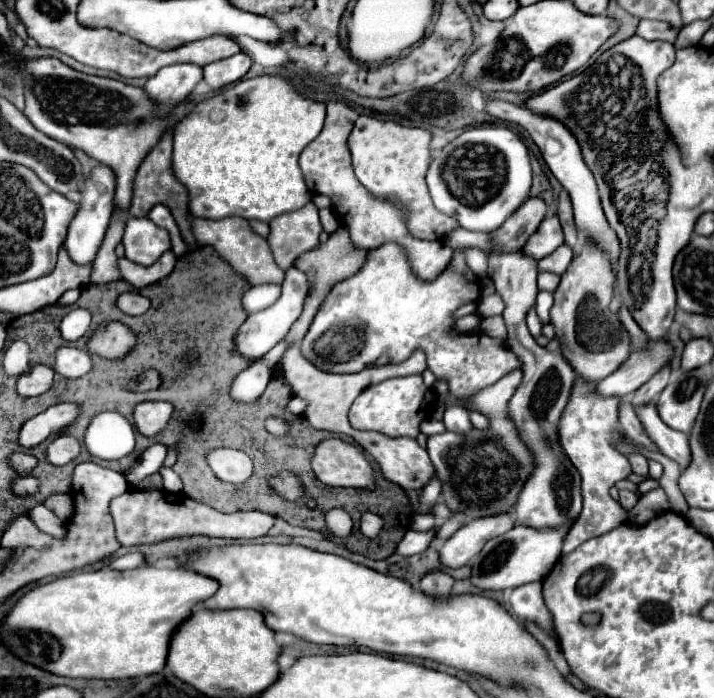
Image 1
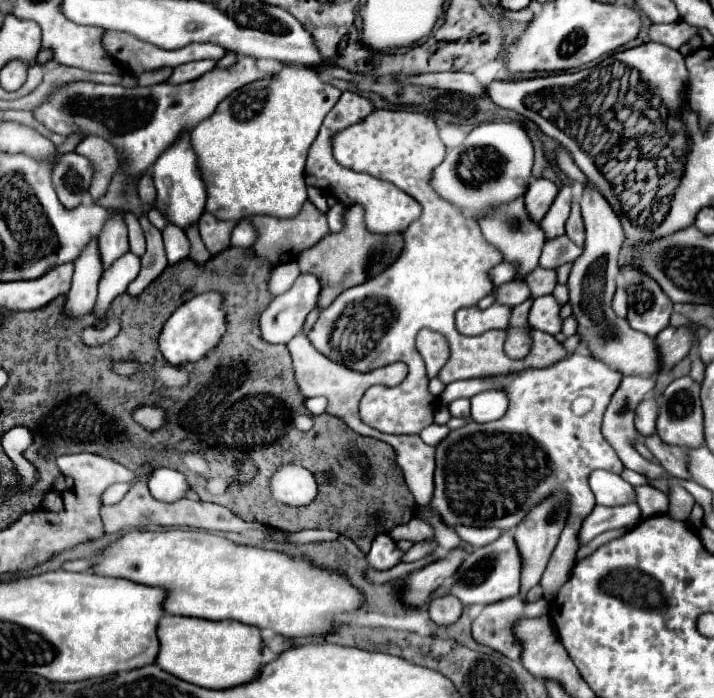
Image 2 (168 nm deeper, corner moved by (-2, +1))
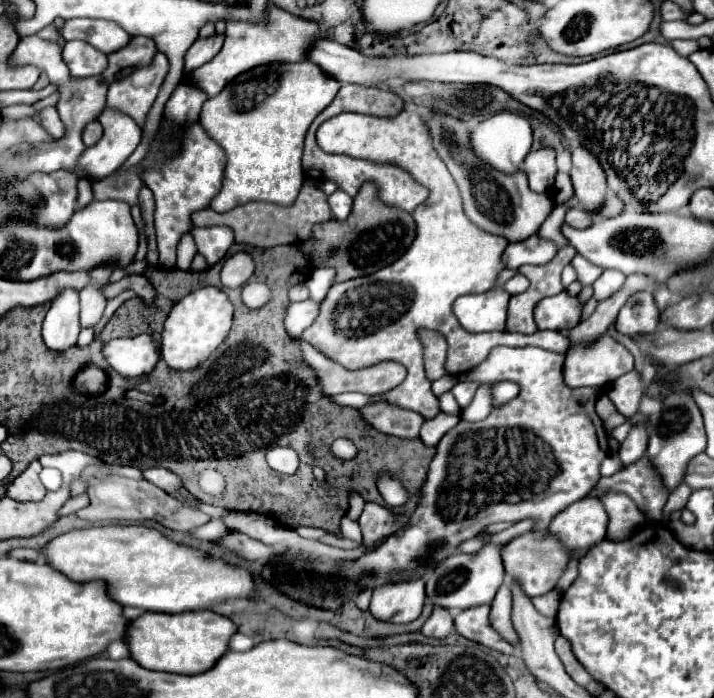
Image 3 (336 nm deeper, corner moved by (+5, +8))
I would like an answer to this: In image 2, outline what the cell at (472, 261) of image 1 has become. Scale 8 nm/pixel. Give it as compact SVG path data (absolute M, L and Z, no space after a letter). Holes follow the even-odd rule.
M502 262L490 270L490 278L492 278L494 286L502 286L516 276L516 270L518 270L518 266L514 262Z

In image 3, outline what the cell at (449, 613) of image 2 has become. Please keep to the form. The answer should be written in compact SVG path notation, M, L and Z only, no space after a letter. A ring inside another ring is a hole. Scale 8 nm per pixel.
M435 607L431 617L425 621L423 625L423 635L427 637L447 637L453 631L453 617L449 611L445 611L443 607Z

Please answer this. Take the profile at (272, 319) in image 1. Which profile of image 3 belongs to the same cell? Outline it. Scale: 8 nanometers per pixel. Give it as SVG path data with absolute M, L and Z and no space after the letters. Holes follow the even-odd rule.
M311 299L289 303L285 307L285 317L283 317L285 331L291 337L299 337L303 329L313 323L313 319L317 317L317 311L319 311L319 303L313 303Z

